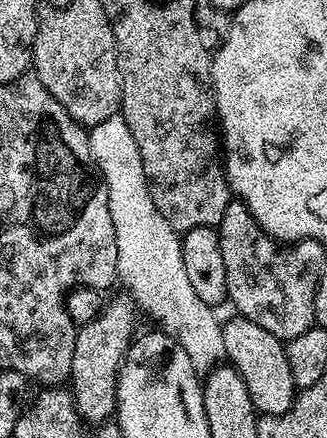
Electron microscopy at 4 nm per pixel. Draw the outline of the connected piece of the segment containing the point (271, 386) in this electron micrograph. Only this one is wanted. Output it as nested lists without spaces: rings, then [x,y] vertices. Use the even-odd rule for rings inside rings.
[[[234,315],[231,321],[223,320],[222,334],[226,361],[233,365],[234,370],[244,379],[244,387],[248,387],[248,395],[252,395],[255,410],[268,417],[284,415],[284,411],[292,407],[296,396],[285,344],[276,335],[264,331],[264,327],[256,327],[256,323],[241,315]]]

